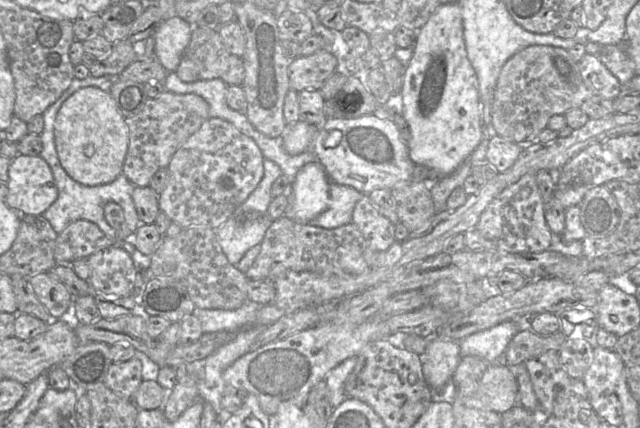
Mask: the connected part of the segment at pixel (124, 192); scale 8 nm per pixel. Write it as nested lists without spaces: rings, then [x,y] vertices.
[[[91,75],[84,79],[74,78],[69,85],[69,87],[62,93],[59,99],[50,105],[42,114],[44,125],[43,131],[40,134],[42,141],[42,150],[40,156],[47,162],[51,171],[53,173],[54,181],[58,189],[58,197],[56,201],[42,214],[42,216],[48,220],[51,224],[53,230],[58,234],[62,232],[70,223],[77,220],[87,220],[96,224],[99,229],[105,234],[105,236],[113,241],[113,245],[121,245],[129,254],[137,254],[136,249],[131,240],[123,241],[118,243],[117,241],[117,231],[111,227],[104,216],[104,206],[108,202],[115,202],[121,206],[124,212],[124,220],[127,224],[129,230],[134,233],[140,224],[140,220],[137,215],[137,211],[132,199],[133,190],[135,185],[133,185],[129,179],[122,173],[113,182],[103,185],[96,186],[85,186],[74,179],[72,179],[60,164],[56,146],[55,146],[55,136],[54,136],[54,125],[57,117],[57,113],[61,108],[62,104],[78,89],[87,86],[96,86],[100,89],[110,89],[113,79],[118,76],[103,76],[103,77],[93,77]]]

